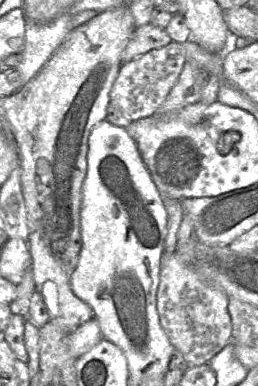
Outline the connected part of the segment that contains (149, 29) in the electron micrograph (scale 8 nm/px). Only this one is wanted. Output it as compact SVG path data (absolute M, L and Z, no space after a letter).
M152 22L136 28L123 54L122 64L130 62L143 54L165 47L172 41L168 32Z

